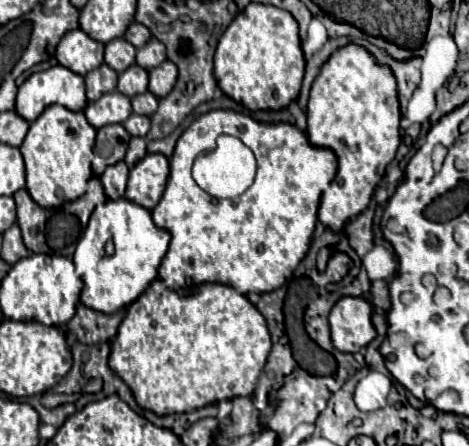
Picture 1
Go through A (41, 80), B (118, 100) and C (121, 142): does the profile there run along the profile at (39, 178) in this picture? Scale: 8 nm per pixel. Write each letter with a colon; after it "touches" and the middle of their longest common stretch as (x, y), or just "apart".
A: touches (61, 106)
B: touches (89, 122)
C: touches (93, 152)

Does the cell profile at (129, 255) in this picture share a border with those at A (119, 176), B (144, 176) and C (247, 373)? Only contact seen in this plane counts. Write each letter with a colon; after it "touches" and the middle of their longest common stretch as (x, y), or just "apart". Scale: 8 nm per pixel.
A: touches (116, 198)
B: touches (137, 204)
C: touches (141, 293)

